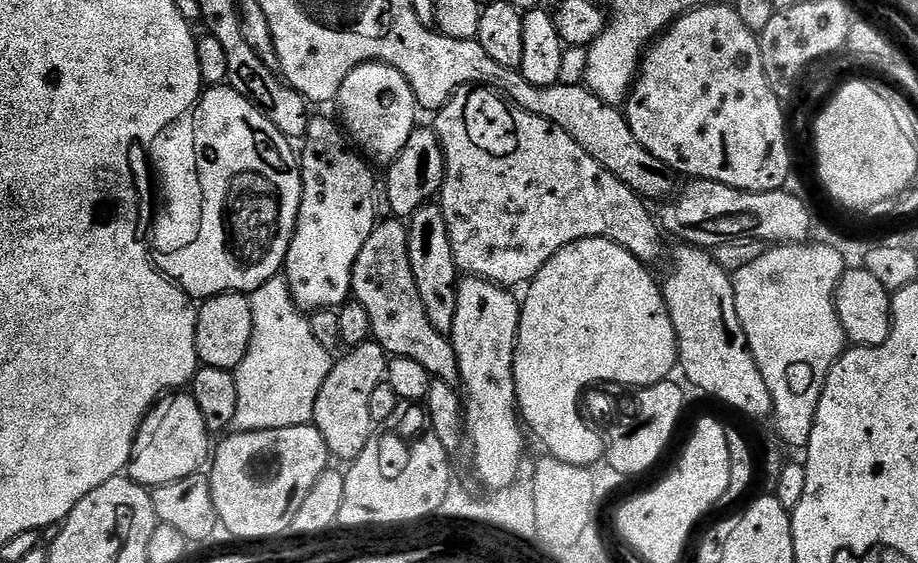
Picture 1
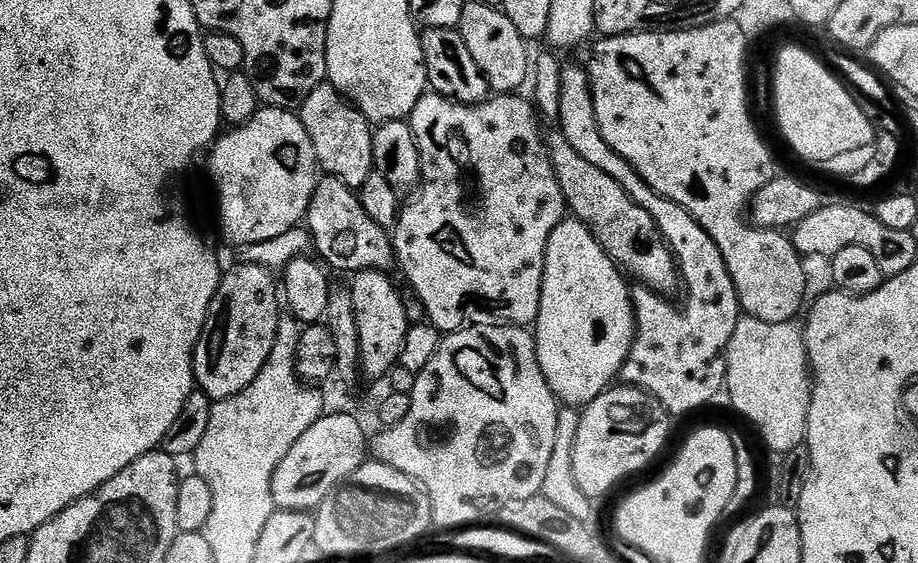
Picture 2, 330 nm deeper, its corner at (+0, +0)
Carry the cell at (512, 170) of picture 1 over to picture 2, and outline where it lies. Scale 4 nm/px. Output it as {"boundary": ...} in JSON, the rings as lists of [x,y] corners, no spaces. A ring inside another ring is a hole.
{"boundary":[[[425,94],[418,102],[418,106],[414,106],[410,123],[414,138],[418,142],[420,186],[415,193],[416,201],[413,204],[405,203],[401,207],[400,216],[396,219],[396,226],[391,229],[390,235],[395,252],[395,263],[404,271],[409,286],[416,291],[415,299],[424,308],[425,317],[441,334],[459,332],[461,328],[473,324],[535,325],[544,281],[546,246],[550,242],[550,234],[554,234],[557,226],[565,220],[566,207],[542,134],[540,138],[542,120],[533,101],[528,98],[523,100],[520,94],[496,94],[480,104],[460,104],[444,96]]]}

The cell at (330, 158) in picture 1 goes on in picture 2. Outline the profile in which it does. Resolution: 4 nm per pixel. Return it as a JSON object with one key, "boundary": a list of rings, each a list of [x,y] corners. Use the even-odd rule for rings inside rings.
{"boundary":[[[322,83],[310,90],[310,98],[298,110],[306,134],[314,146],[316,163],[321,173],[340,179],[350,189],[358,190],[374,170],[372,163],[373,125],[357,108],[353,108],[335,86]]]}

